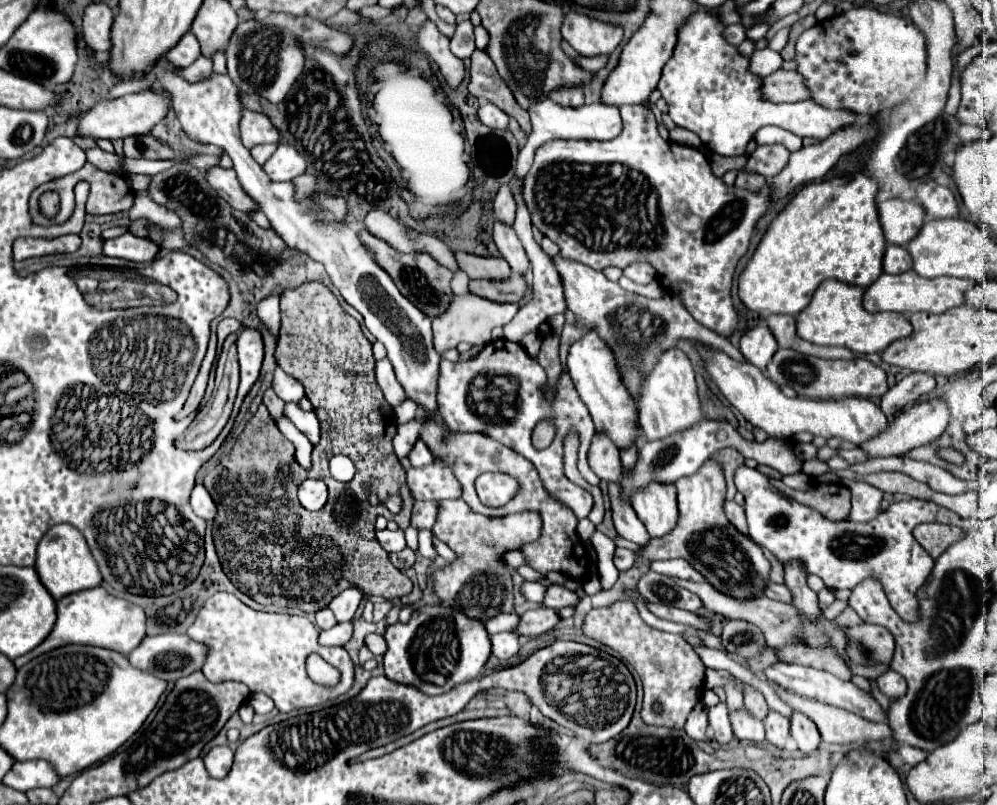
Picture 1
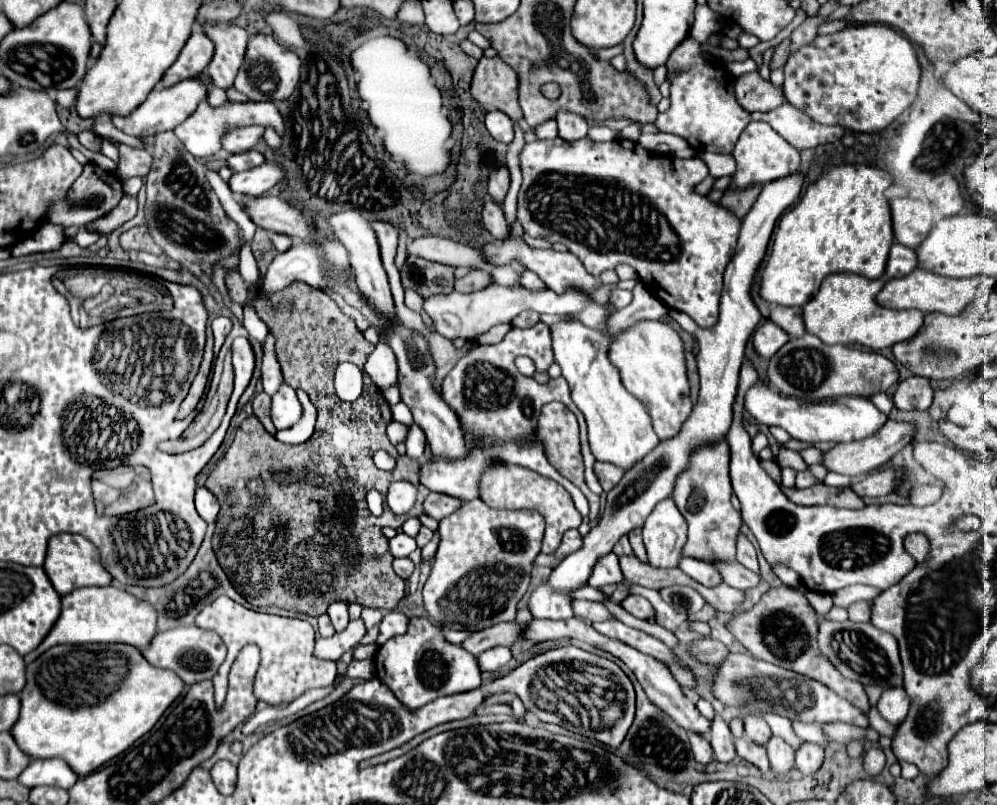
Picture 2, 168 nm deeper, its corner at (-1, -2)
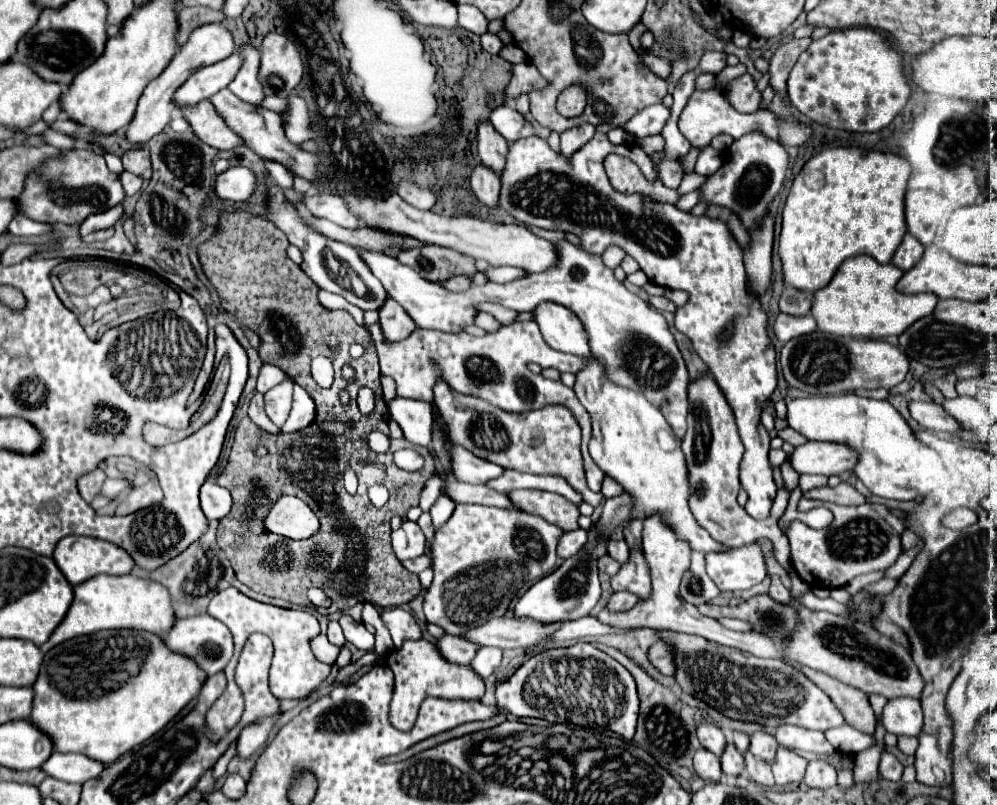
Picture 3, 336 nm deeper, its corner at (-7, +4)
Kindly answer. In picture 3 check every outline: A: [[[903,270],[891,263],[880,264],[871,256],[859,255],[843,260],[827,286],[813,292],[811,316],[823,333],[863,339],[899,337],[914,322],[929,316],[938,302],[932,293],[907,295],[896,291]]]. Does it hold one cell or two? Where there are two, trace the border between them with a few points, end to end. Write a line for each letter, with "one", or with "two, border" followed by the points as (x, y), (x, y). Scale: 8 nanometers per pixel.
A: one

